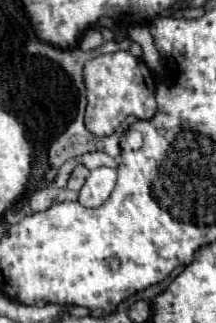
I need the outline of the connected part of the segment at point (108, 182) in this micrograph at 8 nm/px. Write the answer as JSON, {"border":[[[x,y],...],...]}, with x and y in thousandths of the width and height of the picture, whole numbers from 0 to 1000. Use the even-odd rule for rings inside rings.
{"border":[[[444,517],[417,529],[389,579],[361,591],[361,628],[389,641],[463,641],[537,573],[537,523]]]}

